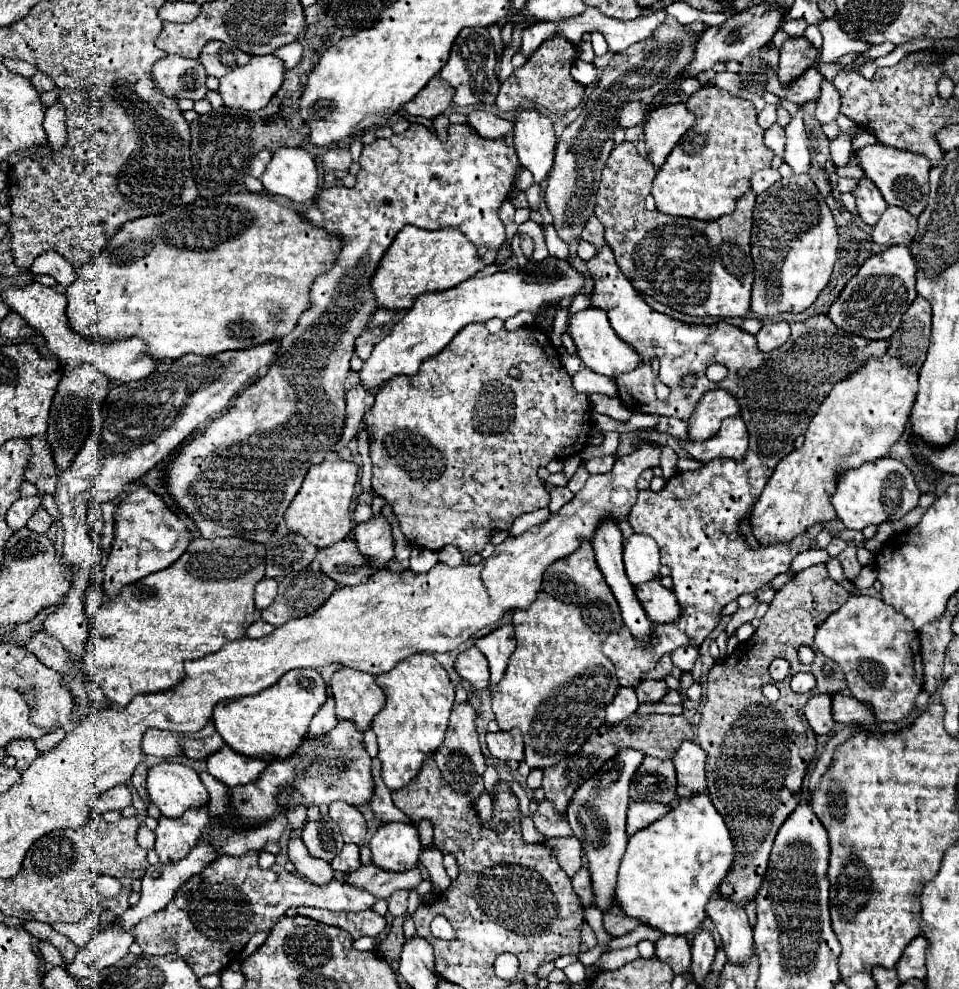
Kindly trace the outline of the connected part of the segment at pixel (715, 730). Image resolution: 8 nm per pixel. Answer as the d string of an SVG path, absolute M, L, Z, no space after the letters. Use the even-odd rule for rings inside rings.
M817 564L797 572L793 580L775 594L755 634L747 642L741 642L731 656L715 662L707 674L707 704L697 726L697 740L707 752L707 790L715 808L723 814L731 836L735 836L735 870L717 890L721 898L733 904L747 906L757 898L775 834L799 804L801 782L815 756L817 742L815 732L803 718L803 706L815 694L835 694L847 688L843 672L829 658L815 656L811 666L803 666L797 660L797 648L813 646L815 630L829 614L839 610L847 598L849 592L831 580L827 570L817 570ZM777 656L791 662L791 676L811 672L817 678L817 686L811 692L797 694L789 686L791 678L773 682L767 668ZM827 664L833 670L831 676L823 672ZM767 682L773 682L781 690L777 702L767 702L761 694L761 686Z

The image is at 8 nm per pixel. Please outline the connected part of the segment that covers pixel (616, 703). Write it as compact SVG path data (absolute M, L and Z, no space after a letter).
M619 688L619 694L613 698L611 706L607 706L607 720L605 722L615 726L615 724L623 722L625 718L633 716L637 706L639 706L639 702L637 702L635 690L633 688Z

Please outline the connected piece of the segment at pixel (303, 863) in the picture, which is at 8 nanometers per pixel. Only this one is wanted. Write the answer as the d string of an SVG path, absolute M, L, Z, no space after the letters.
M293 838L293 846L287 848L289 860L295 864L297 872L301 876L305 876L309 882L317 884L317 886L327 886L333 880L333 870L331 864L327 860L319 860L313 858L307 848L303 846L301 838Z

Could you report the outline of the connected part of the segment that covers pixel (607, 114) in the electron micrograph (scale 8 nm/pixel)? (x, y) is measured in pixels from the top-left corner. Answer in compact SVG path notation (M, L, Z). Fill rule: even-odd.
M669 16L651 38L637 42L623 54L615 54L599 80L587 86L587 98L583 100L579 118L563 130L557 142L555 164L545 188L545 204L553 214L553 226L563 242L571 244L573 240L579 240L583 224L593 214L601 170L613 150L613 132L619 126L617 116L621 106L631 100L647 100L649 92L651 96L659 94L667 88L667 82L691 62L691 46L695 46L695 38L683 38L679 30L683 30L683 26Z

